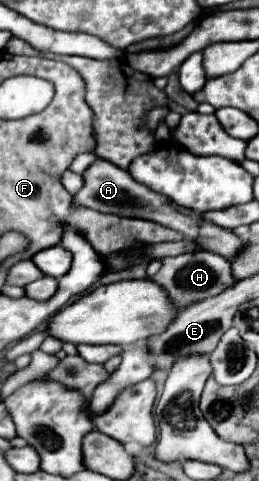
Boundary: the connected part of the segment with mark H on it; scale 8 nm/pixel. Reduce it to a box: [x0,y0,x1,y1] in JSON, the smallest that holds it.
[151,252,237,310]

